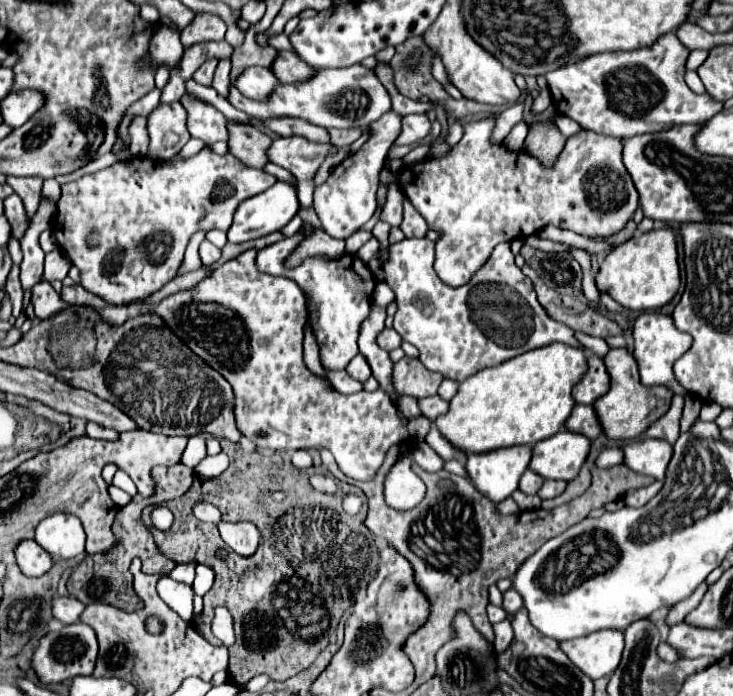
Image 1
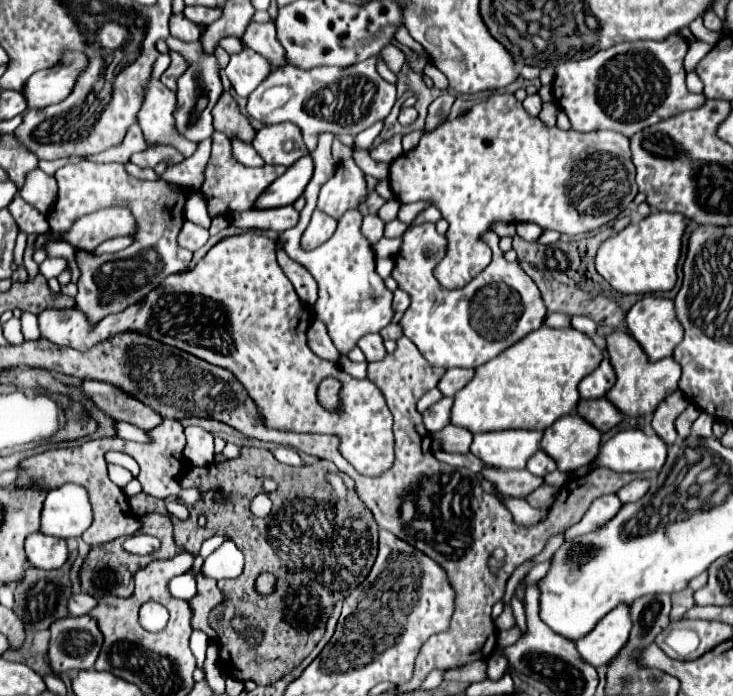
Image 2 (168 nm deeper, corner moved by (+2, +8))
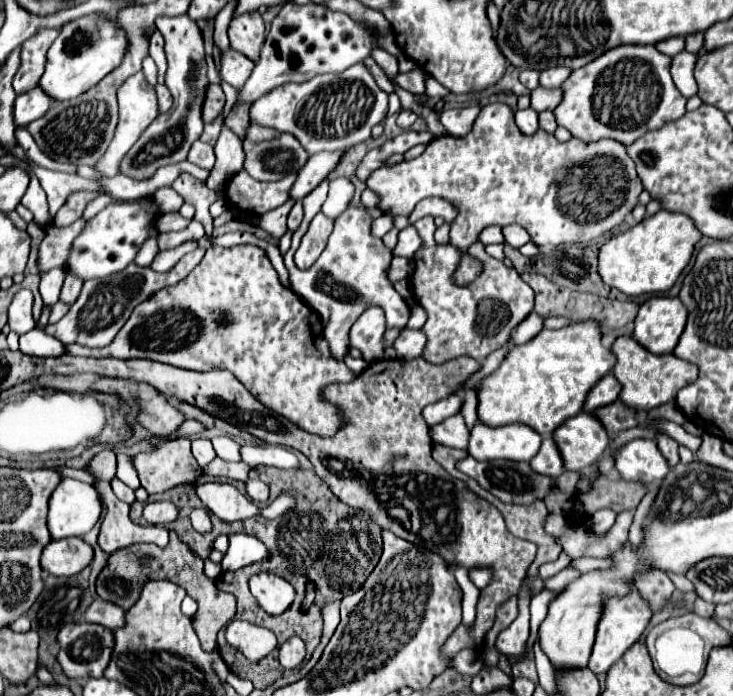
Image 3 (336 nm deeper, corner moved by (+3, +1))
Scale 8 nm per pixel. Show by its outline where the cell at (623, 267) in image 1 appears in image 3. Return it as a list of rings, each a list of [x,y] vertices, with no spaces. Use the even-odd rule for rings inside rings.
[[[661,209],[655,215],[645,217],[625,233],[609,239],[601,247],[599,275],[609,287],[615,287],[625,295],[667,291],[691,261],[695,245],[701,237],[703,235],[693,225],[693,219],[689,215]]]

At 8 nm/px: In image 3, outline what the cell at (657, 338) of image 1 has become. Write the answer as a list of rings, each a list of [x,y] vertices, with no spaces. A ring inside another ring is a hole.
[[[651,297],[637,313],[633,337],[655,355],[665,355],[675,349],[685,321],[687,309],[679,297]]]

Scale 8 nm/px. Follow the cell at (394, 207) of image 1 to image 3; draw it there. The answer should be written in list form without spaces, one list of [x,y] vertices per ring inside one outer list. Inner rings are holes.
[[[427,197],[417,203],[417,207],[409,215],[409,219],[411,219],[411,223],[415,223],[415,219],[421,219],[423,215],[433,215],[433,217],[439,215],[445,219],[445,223],[453,223],[457,217],[457,207],[441,197]]]

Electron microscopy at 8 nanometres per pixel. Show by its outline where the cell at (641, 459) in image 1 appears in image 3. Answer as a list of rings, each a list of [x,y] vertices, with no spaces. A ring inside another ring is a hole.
[[[633,439],[617,451],[615,467],[625,481],[635,483],[657,483],[669,473],[669,465],[663,459],[659,447],[651,439]]]

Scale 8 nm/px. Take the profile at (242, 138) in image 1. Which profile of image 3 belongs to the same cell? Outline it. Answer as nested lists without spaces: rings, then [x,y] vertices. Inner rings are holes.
[[[207,85],[205,101],[203,101],[203,109],[201,109],[203,123],[211,123],[223,111],[223,105],[225,105],[225,95],[223,95],[221,87],[219,85]]]

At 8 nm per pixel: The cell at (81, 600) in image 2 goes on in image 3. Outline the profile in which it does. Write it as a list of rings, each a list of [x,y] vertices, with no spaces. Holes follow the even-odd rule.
[[[95,599],[91,603],[91,607],[87,609],[85,621],[87,623],[99,623],[99,625],[105,625],[105,627],[115,631],[115,629],[121,629],[125,625],[125,611],[121,607],[117,607],[115,603]]]

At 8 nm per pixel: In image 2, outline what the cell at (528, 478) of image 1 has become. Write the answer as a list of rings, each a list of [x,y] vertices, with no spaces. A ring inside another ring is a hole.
[[[538,450],[530,460],[528,460],[528,466],[526,466],[526,470],[528,472],[532,472],[532,474],[536,474],[536,476],[546,476],[548,472],[552,472],[552,470],[556,470],[556,464],[554,464],[554,460],[546,454],[546,452],[542,452],[542,450]]]

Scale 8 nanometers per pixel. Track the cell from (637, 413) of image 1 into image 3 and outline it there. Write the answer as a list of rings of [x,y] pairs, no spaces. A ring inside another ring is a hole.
[[[621,335],[613,345],[613,353],[617,355],[613,375],[619,379],[619,383],[623,383],[623,395],[619,395],[619,399],[637,411],[649,411],[653,405],[659,407],[667,401],[675,401],[679,389],[697,379],[697,365],[687,363],[673,353],[655,355],[651,351],[645,351],[645,347],[639,345],[631,335]]]

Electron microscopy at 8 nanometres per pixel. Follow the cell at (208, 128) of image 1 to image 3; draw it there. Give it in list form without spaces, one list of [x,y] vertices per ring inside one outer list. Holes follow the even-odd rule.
[[[189,15],[177,17],[157,17],[155,27],[165,37],[165,55],[167,55],[167,73],[165,85],[173,95],[173,107],[167,115],[159,115],[137,139],[137,143],[129,149],[129,153],[121,159],[119,173],[145,181],[155,175],[161,165],[179,163],[187,159],[189,147],[195,139],[199,139],[203,131],[201,121],[201,105],[203,95],[207,89],[207,65],[205,65],[205,51],[203,51],[203,35],[197,23]]]

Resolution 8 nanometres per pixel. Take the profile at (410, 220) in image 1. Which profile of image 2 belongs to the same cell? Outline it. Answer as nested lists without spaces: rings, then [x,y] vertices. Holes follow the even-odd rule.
[[[428,206],[426,210],[422,210],[416,218],[414,218],[414,222],[412,222],[412,226],[416,226],[416,224],[424,224],[424,222],[438,222],[442,216],[440,216],[440,212],[436,210],[436,208],[432,208],[432,206]]]

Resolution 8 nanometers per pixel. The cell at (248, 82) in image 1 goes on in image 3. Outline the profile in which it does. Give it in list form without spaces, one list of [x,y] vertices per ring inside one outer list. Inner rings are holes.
[[[227,49],[227,51],[221,51],[221,55],[219,55],[219,73],[221,73],[221,79],[225,79],[237,91],[249,79],[253,67],[255,67],[255,63],[251,59],[247,59],[245,55],[241,55],[239,51]]]

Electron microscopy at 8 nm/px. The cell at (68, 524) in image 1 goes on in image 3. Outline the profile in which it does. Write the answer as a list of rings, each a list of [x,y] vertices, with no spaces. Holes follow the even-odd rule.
[[[61,479],[49,499],[49,531],[53,539],[81,537],[101,517],[101,501],[93,485]]]

